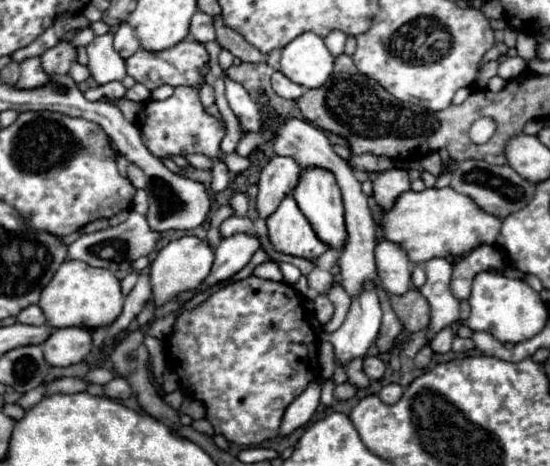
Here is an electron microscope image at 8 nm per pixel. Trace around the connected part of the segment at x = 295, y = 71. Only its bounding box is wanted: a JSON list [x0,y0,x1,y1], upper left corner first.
[279,32,333,88]

